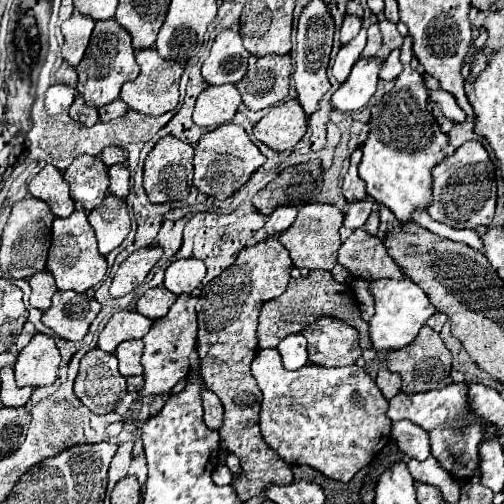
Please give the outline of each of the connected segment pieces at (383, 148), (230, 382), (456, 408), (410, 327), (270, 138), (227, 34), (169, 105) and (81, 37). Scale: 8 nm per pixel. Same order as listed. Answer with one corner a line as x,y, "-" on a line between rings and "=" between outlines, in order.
410,35
404,37
403,47
401,47
401,63
403,63
403,73
395,79
395,85
389,93
383,95
383,99
371,107
371,121
369,121
369,137
363,143
363,157
359,163
359,177
365,181
365,189
367,195
373,197
377,203
383,203
385,207
389,207
395,217
401,223
411,221
411,213
421,207
427,209
429,201
431,201
431,169
443,161
445,153
443,147
447,145
449,137
445,133
441,133
435,117
427,111
427,89
425,89
425,81
423,77
411,69
411,60
413,58
412,50
413,40
=
265,239
253,247
239,251
237,261
219,277
209,281
197,299
197,351
201,355
201,375
205,387
211,389
225,407
225,421
219,429
221,449
235,453
241,461
239,479
231,481
239,501
249,501
259,495
265,485
287,485
293,481
291,467
263,441
259,433
261,389
251,375
251,361
257,355
257,319
263,303
279,297
291,279
291,257
275,239
=
453,383
447,385
445,389
439,391
425,391
425,393
415,393
415,395
407,395
407,393
397,393
391,401
389,401
389,411
387,417
391,421
401,421
401,419
409,419
415,425
421,425
423,429
431,431
435,425
443,423
443,425
453,425
459,427
459,421
469,417
469,407
467,407
467,383
=
407,277
401,281
371,281
371,293
375,297
375,315
369,319
369,339
375,351
395,351
407,347
427,319
437,311
423,289
=
297,99
271,107
269,113
253,127
253,135
273,151
287,151
295,147
305,131
307,115
303,113
303,107
297,103
=
233,29
221,31
203,63
203,79
209,85
239,83
247,71
249,51
243,47
241,35
=
141,49
137,51
137,63
141,67
141,73
135,81
129,81
121,89
121,99
135,111
145,115
163,115
167,111
173,111
179,103
179,79
183,73
183,67
177,61
161,59
155,49
=
81,13
71,15
67,21
63,21
61,25
61,33
65,37
65,43
61,47
61,55
69,65
79,65
79,61
83,59
83,53
87,49
91,31
93,31
95,21
91,17
85,17

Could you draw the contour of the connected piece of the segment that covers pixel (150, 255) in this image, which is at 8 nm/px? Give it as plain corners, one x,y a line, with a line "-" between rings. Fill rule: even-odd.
145,247
139,251
133,251
117,269
113,283
111,283
111,297
123,297
131,293
135,287
143,283
143,279
149,275
151,267
161,259
161,247

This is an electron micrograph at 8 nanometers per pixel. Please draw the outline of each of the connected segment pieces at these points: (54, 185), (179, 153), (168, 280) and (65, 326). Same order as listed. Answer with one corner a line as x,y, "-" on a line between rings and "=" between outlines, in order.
45,165
29,183
29,193
43,199
57,217
69,217
73,213
73,199
69,197
69,185
61,171
53,165
=
163,137
157,141
153,151
145,159
145,175
143,187
151,203
167,203
167,201
185,201
189,189
193,185
193,147
183,143
177,137
=
177,259
165,271
165,287
175,293
191,293
205,277
205,263
201,259
=
57,291
53,295
53,305
43,313
43,323
51,327
61,339
81,341
99,309
101,305
97,299
85,293

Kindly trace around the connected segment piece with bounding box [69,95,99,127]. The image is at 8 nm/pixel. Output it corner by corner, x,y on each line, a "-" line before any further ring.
81,95
75,97
73,105
69,107
69,115
71,115
75,121
81,121
81,123
87,125
87,127
91,127
91,125
95,125
95,123
99,121
97,107
89,107
89,105
85,105
85,101
83,101

